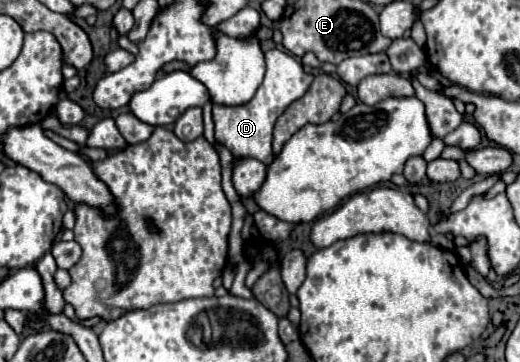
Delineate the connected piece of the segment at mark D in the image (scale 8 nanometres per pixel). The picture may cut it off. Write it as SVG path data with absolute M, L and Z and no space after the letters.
M269 50L265 52L265 60L267 60L265 80L257 88L255 96L247 104L239 104L239 106L213 104L213 122L215 122L215 140L221 142L225 148L229 148L233 154L257 158L263 164L269 164L273 160L273 150L271 150L273 124L293 100L301 98L307 92L313 76L303 72L303 66L287 52Z

